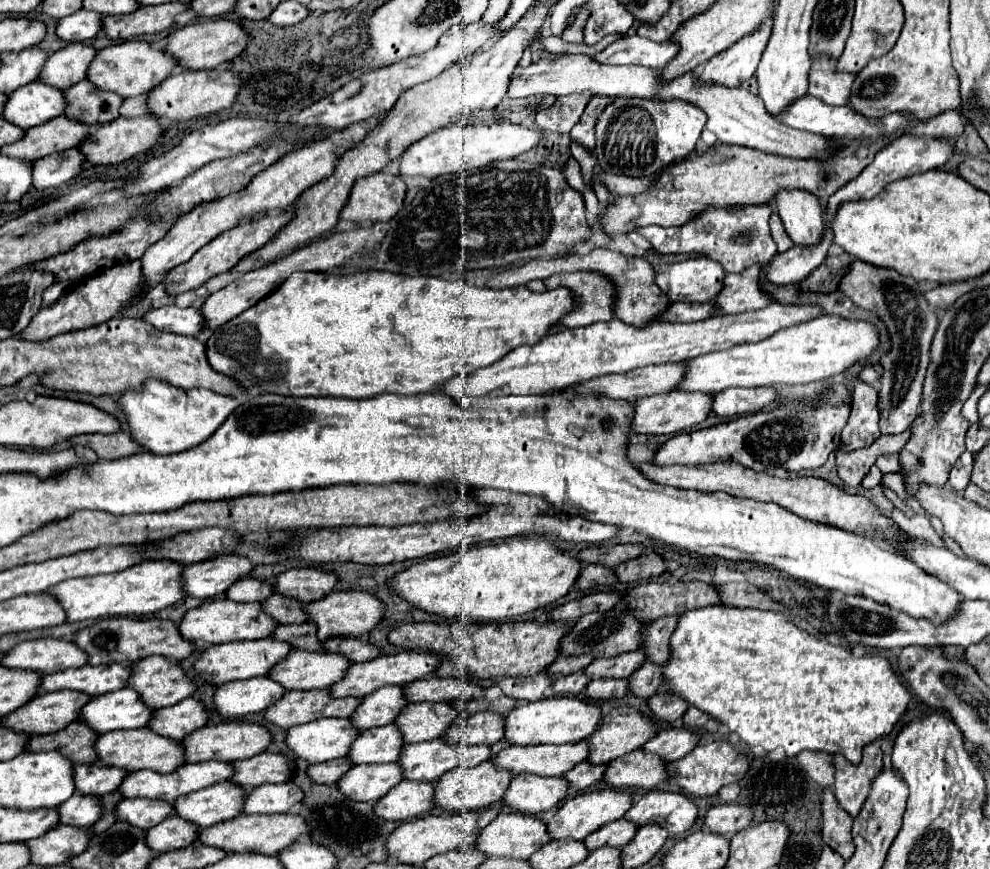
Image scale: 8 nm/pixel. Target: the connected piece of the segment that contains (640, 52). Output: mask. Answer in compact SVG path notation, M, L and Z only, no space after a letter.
M632 35L626 39L618 39L612 45L608 45L602 53L594 55L594 59L610 63L610 65L646 65L646 67L666 67L678 53L676 41L662 41L656 43L652 39Z

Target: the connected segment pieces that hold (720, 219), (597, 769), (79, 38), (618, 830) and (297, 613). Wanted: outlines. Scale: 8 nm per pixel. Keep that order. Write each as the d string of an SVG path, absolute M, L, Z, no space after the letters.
M770 203L768 205L742 205L732 209L704 209L686 221L680 227L640 227L636 229L642 237L650 241L650 245L660 253L704 253L706 257L718 261L726 273L740 273L750 265L756 263L770 263L776 255L776 243L770 237L768 217L770 217Z
M580 763L568 773L562 775L562 779L568 783L568 789L572 793L588 789L592 783L602 779L602 773L606 771L606 765L590 765L590 763Z
M82 9L82 11L76 11L76 13L60 19L58 27L56 27L56 35L58 35L58 39L62 39L66 43L90 41L100 31L100 21L102 21L102 15Z
M618 819L618 821L612 821L604 827L600 827L598 831L590 833L586 839L584 839L584 847L588 851L594 851L594 849L600 849L600 847L622 847L626 845L634 833L636 833L636 825L630 823L630 821L624 821L624 819Z
M272 595L268 601L260 603L264 613L268 613L276 623L280 625L292 625L292 623L304 623L306 615L302 611L302 603L284 595Z

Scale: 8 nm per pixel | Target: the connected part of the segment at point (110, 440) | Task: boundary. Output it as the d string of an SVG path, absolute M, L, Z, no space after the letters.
M124 431L114 433L114 435L100 435L100 433L78 435L78 437L72 437L70 441L76 445L88 445L104 461L130 457L134 453L144 451L142 445L136 445L136 441L132 441L132 437L128 437L128 433L124 433Z

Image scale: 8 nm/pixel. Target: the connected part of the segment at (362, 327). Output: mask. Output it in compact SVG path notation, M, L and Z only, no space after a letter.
M366 269L360 273L346 273L346 275L332 275L332 273L292 273L284 285L280 285L272 295L258 301L252 309L246 309L238 317L230 319L228 323L220 325L212 331L206 341L208 347L208 361L212 369L234 377L242 387L250 389L256 387L262 393L278 393L278 395L292 395L292 397L350 397L350 399L368 399L380 393L396 393L396 395L420 395L440 389L444 381L450 381L456 375L470 375L476 369L490 367L498 359L506 357L512 349L520 345L532 345L548 335L556 323L560 323L572 311L572 293L568 289L554 289L544 293L534 293L526 287L508 287L508 289L490 289L490 287L474 287L468 285L464 279L446 281L440 277L408 277L378 269Z

